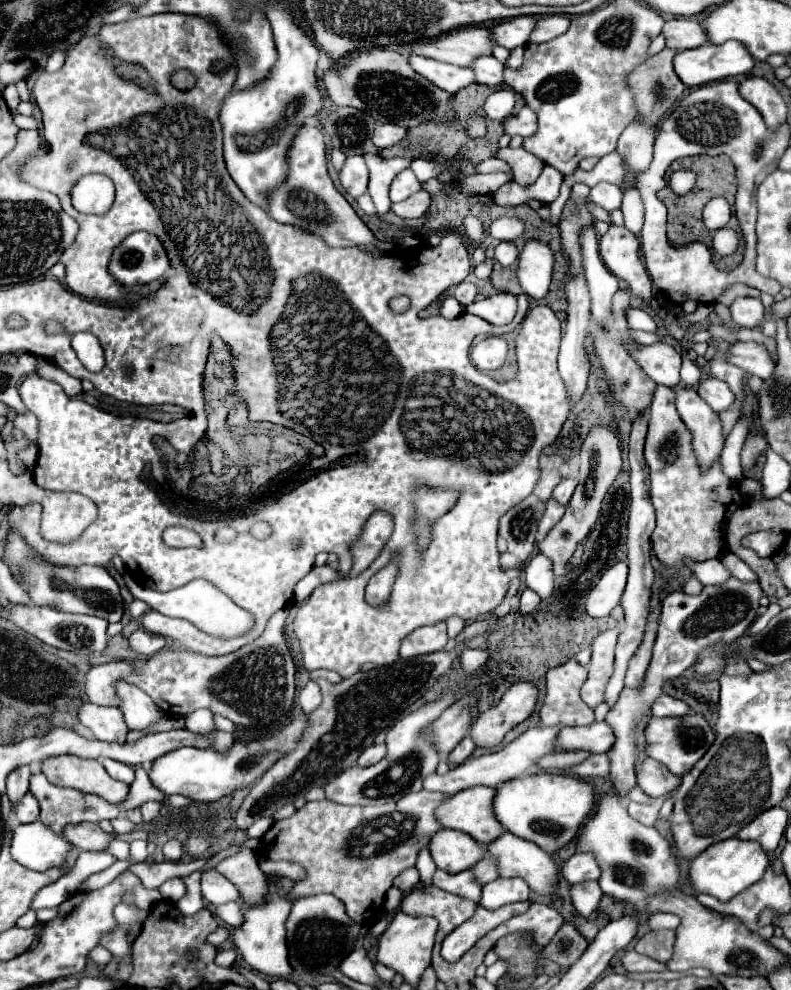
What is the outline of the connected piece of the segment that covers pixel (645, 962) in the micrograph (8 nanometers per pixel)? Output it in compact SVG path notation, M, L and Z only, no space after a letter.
M627 950L621 958L621 964L627 972L661 972L667 968L661 962L655 962L643 954L637 954L635 950Z

